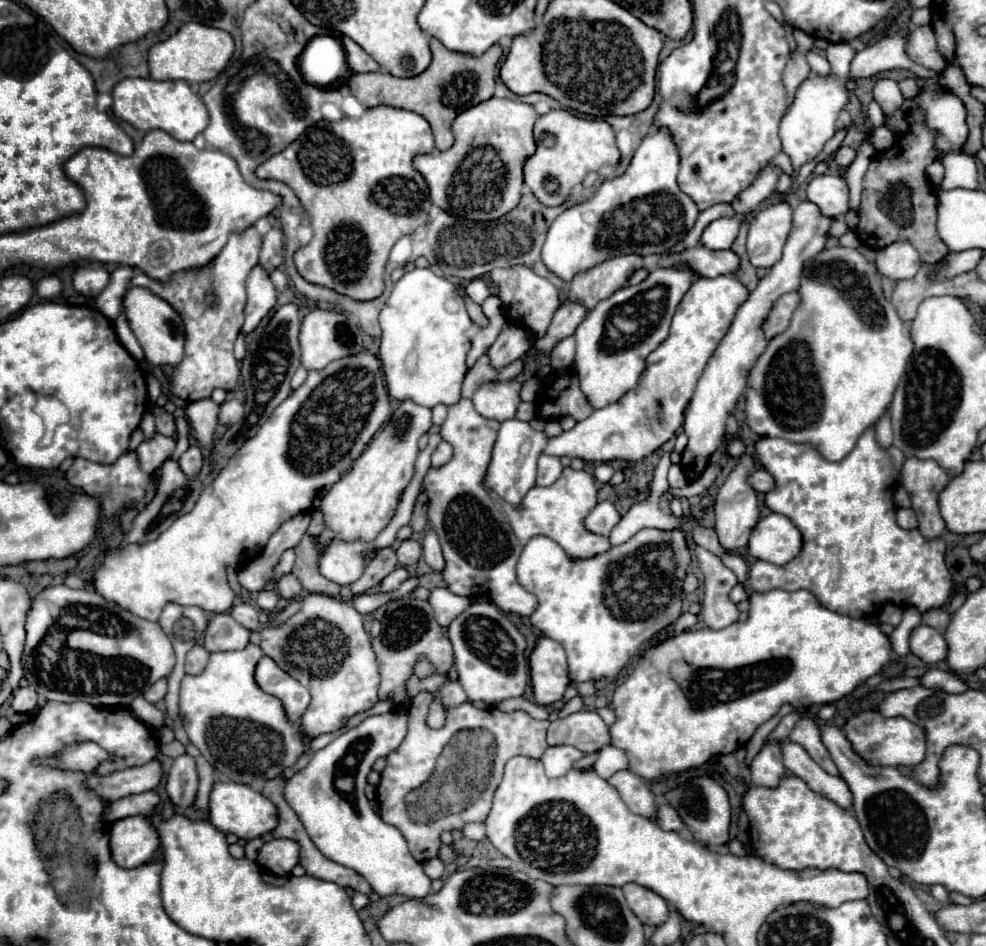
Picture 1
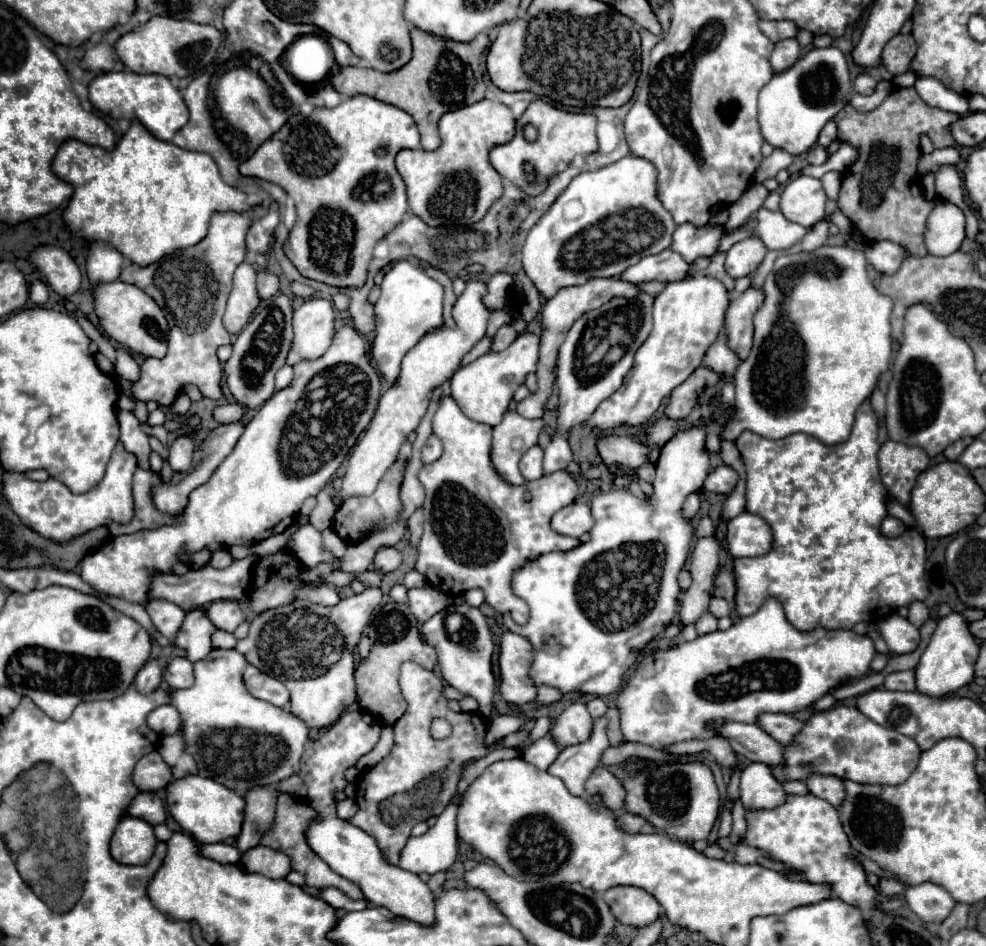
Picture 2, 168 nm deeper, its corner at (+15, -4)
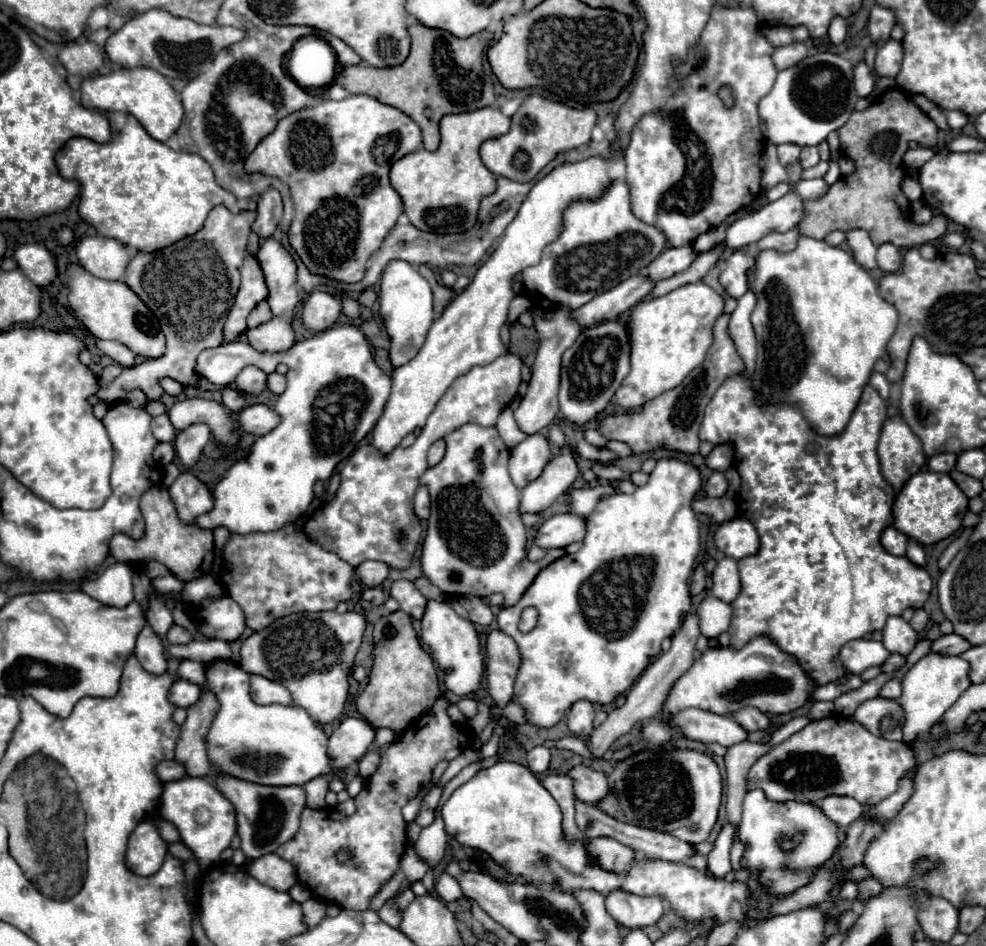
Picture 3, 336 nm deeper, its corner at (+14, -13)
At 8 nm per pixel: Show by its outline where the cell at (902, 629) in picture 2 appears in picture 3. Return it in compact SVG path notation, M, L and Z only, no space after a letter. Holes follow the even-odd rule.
M891 616L883 628L883 646L891 652L891 654L899 654L899 656L907 656L913 646L917 644L917 632L909 626L909 622L905 622L899 616Z

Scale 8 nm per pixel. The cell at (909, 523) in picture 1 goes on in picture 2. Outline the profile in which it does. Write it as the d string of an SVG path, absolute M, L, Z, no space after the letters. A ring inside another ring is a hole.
M886 517L884 523L882 523L882 533L888 535L888 537L896 537L896 535L902 535L906 531L906 525L896 519L896 517Z

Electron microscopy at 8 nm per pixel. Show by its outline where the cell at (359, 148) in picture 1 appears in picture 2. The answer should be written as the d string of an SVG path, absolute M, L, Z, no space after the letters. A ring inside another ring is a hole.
M354 95L332 109L316 107L308 117L300 113L292 115L276 135L266 139L256 153L240 165L240 173L278 183L294 199L298 219L284 243L284 253L304 277L334 287L362 287L374 245L390 233L408 211L406 185L394 167L394 157L402 149L418 147L420 133L406 111L368 95ZM326 209L348 213L350 219L326 219Z

